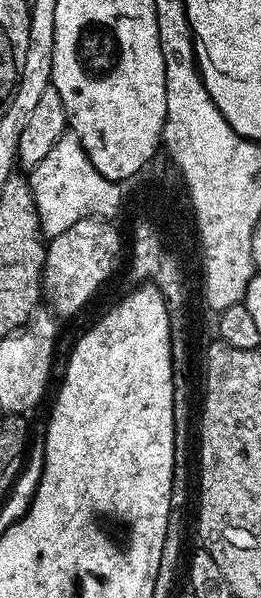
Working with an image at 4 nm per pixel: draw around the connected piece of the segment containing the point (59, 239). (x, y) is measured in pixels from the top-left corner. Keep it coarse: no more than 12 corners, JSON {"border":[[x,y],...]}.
{"border":[[91,216],[51,237],[42,292],[72,316],[108,279],[120,232]]}

